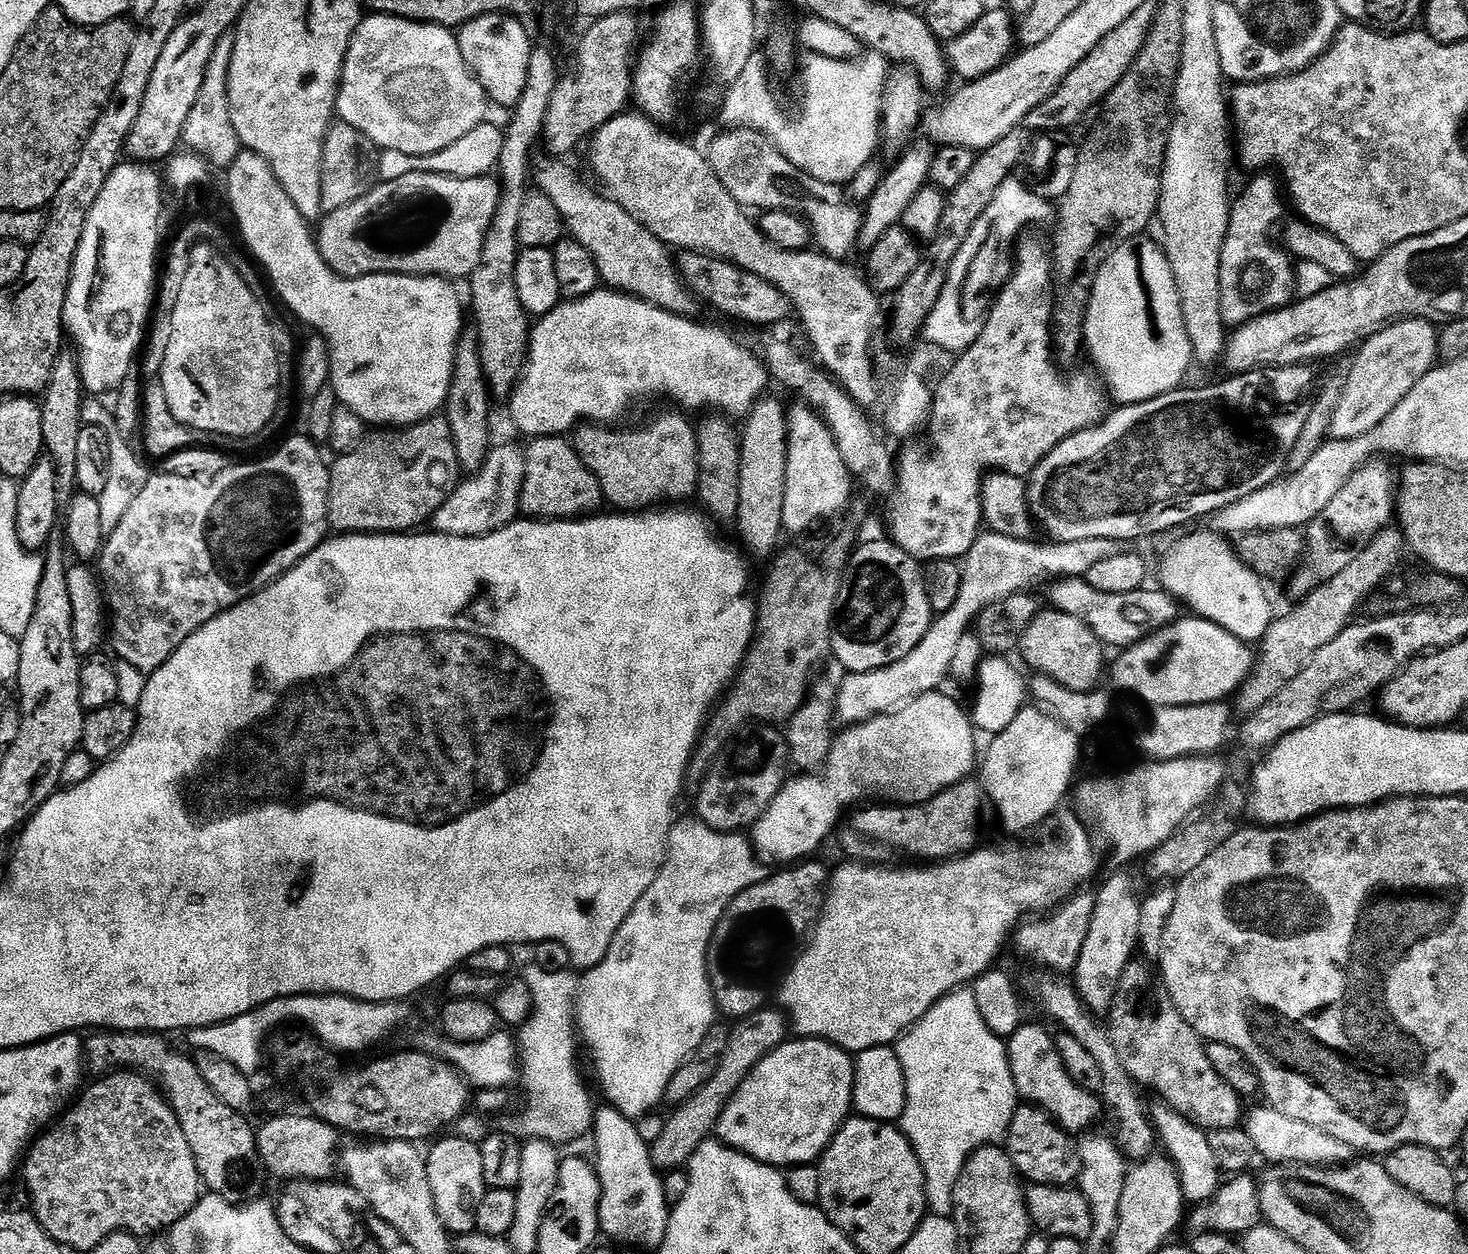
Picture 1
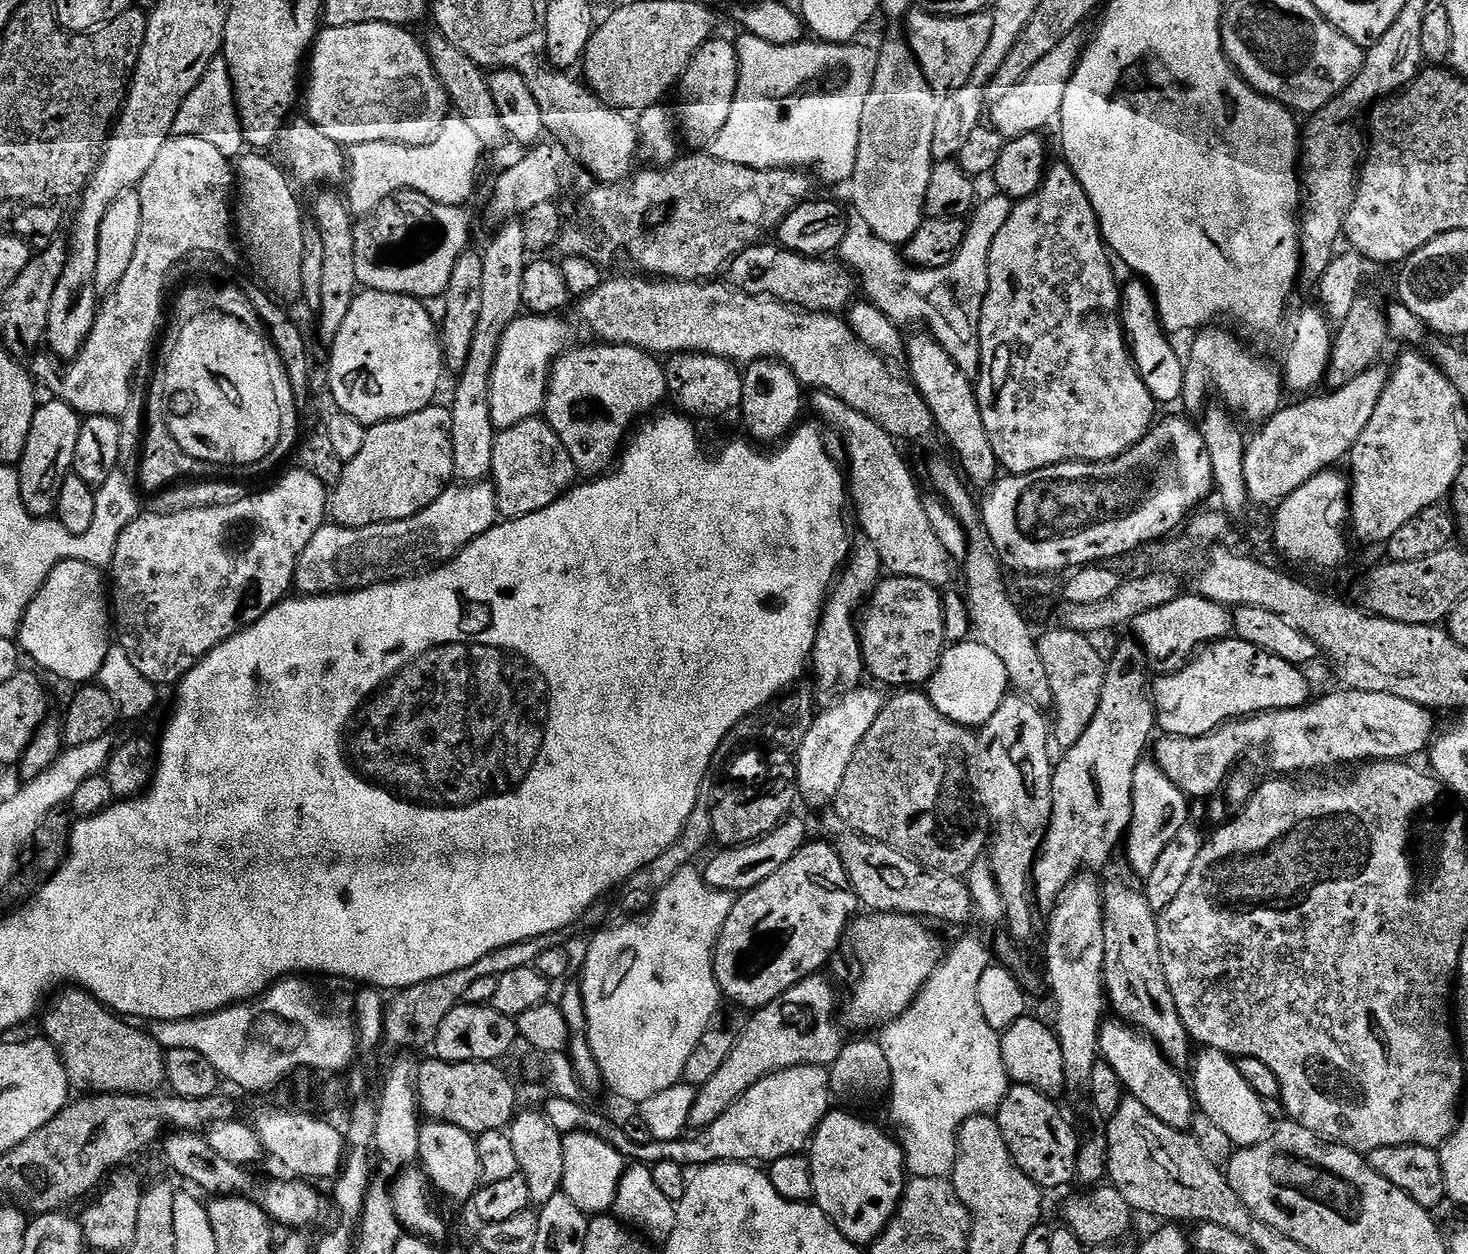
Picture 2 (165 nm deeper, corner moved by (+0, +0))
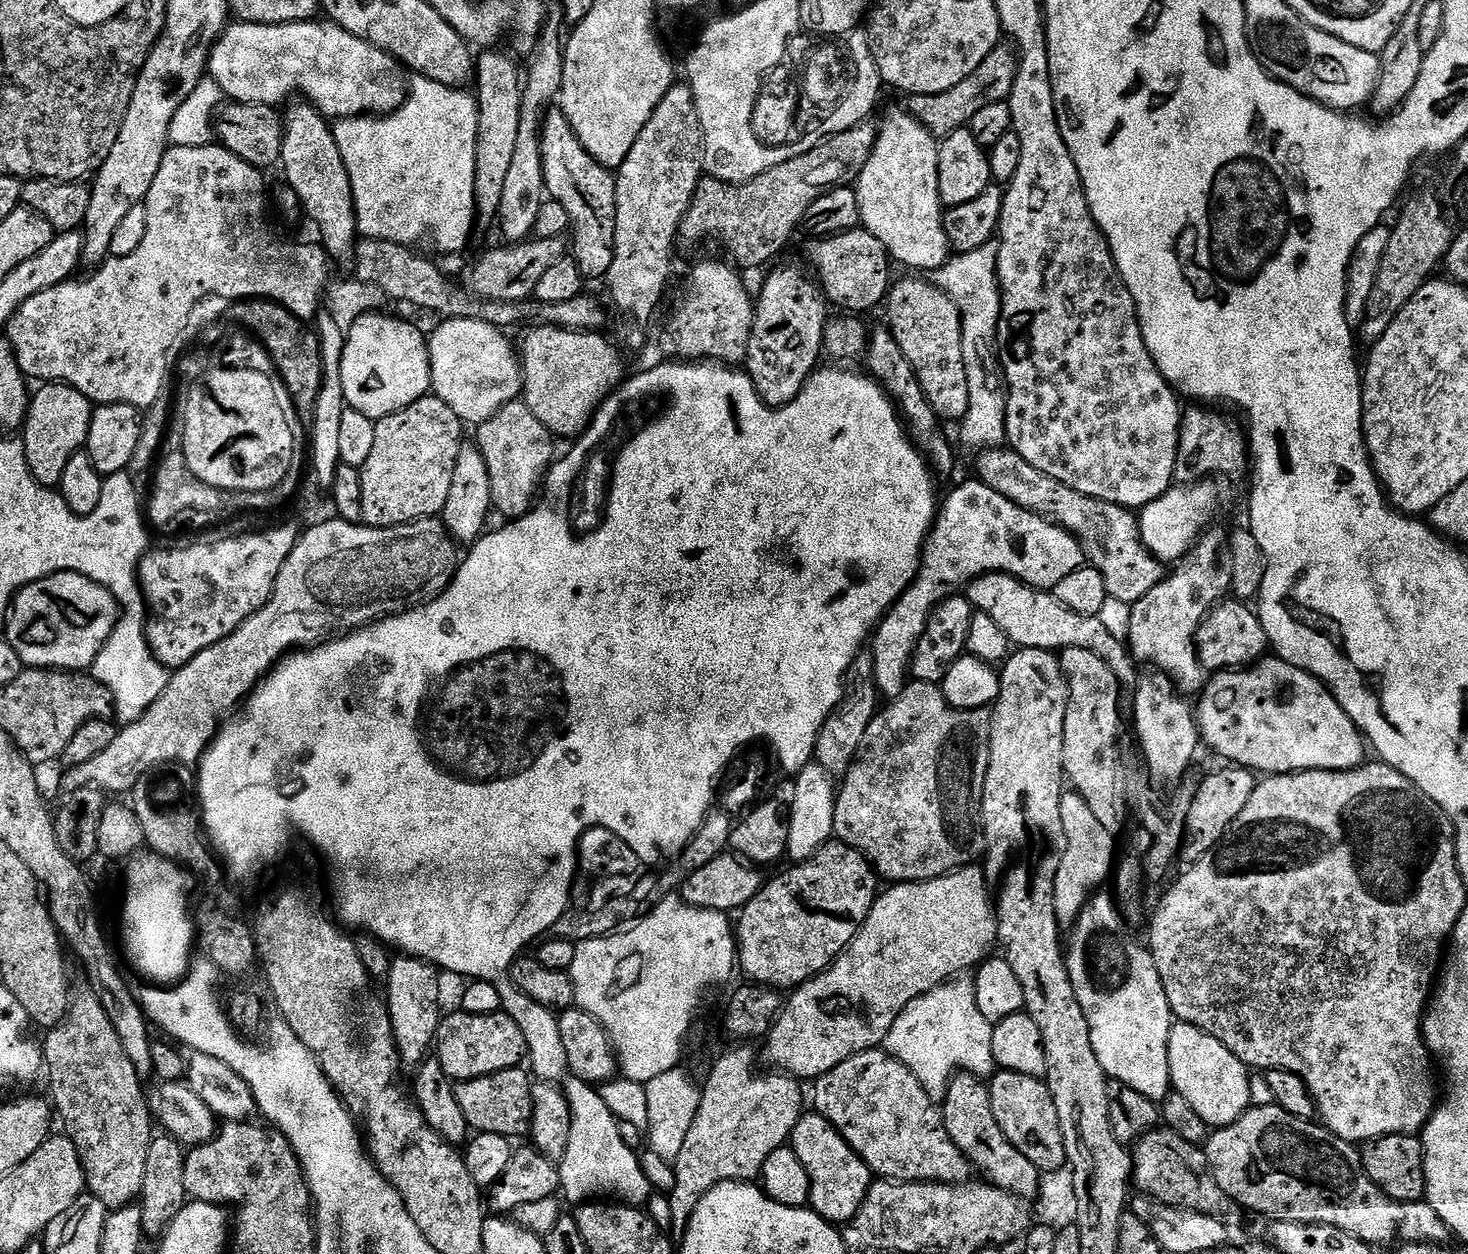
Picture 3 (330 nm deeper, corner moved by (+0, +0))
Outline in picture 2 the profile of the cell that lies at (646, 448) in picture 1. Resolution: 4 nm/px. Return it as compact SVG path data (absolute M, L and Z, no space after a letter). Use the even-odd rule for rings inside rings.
M596 342L593 345L593 348L573 347L553 364L548 378L548 396L544 399L542 409L543 419L548 421L554 434L558 434L562 446L566 446L577 473L584 475L585 472L585 477L588 478L596 478L607 473L621 455L622 445L629 435L628 427L632 423L635 425L641 418L655 413L655 408L663 400L667 401L670 396L664 364L656 361L659 359L653 353L644 352L641 348L629 344Z

